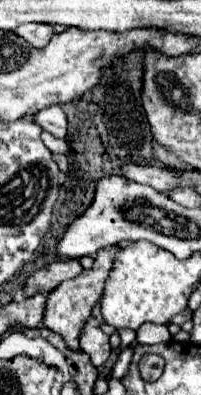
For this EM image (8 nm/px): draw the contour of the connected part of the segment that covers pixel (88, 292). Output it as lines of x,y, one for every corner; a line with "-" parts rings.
113,244
111,248
101,248
95,254
95,264
93,264
91,270
83,270
77,278
61,282
51,292
51,296
47,298
47,310
45,310
45,318
43,318
41,326
49,328
49,330
53,330
57,334
61,334
65,338
65,342
67,342
69,348
75,348
75,350
79,348
79,330
83,330
83,324
87,324
93,306
103,296
103,288
105,288
105,282
107,282
107,276
111,272
111,268
113,268
117,252
121,252
119,244

